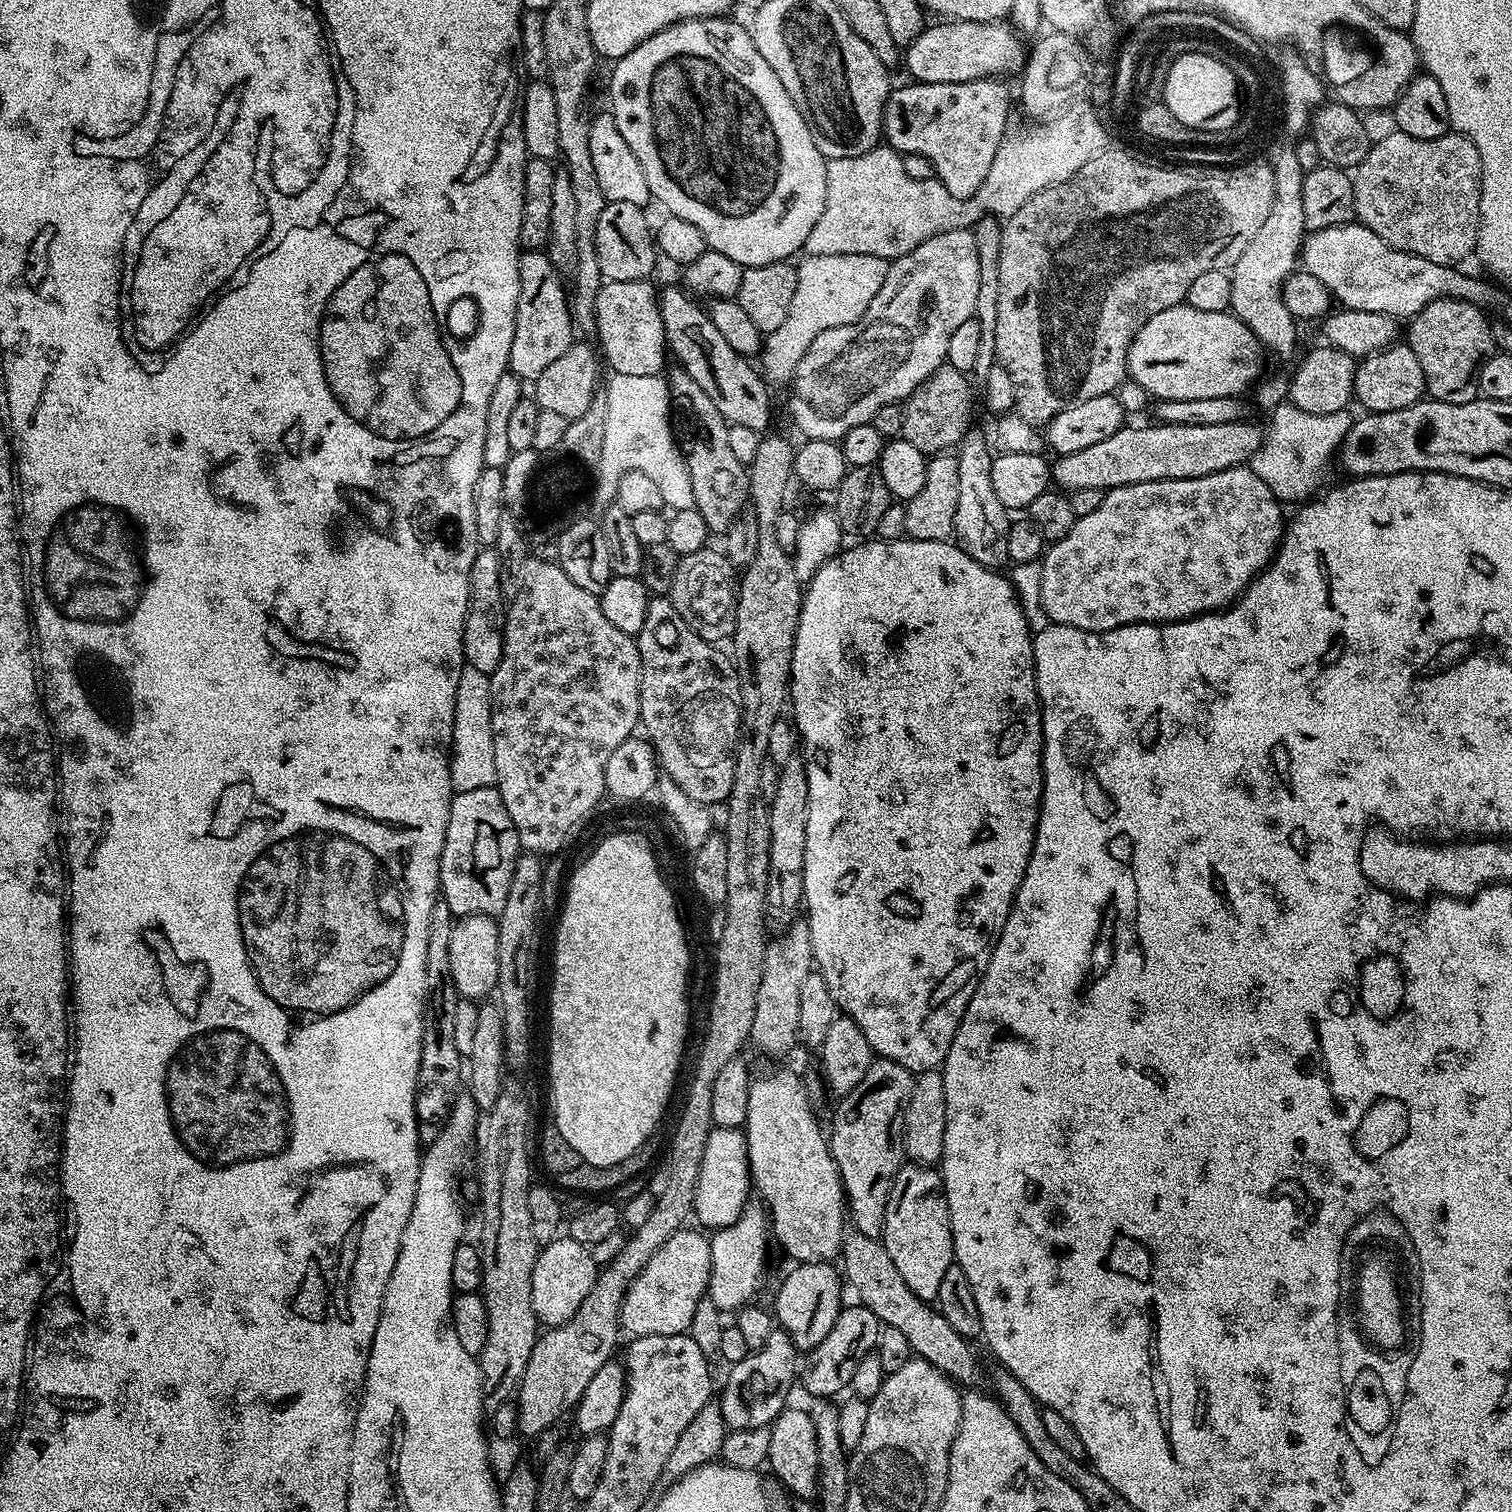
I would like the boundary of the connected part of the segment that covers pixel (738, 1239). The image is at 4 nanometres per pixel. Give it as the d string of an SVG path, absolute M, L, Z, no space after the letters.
M756 1202L749 1203L738 1222L711 1233L710 1278L706 1296L720 1308L721 1313L735 1313L755 1297L752 1295L759 1290L764 1280L764 1267L768 1264L768 1240L770 1244L770 1220L765 1209Z

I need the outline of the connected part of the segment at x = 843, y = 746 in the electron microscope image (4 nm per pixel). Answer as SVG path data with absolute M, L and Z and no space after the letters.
M872 538L872 539L869 539L869 540L868 540L868 541L867 541L867 542L856 542L856 543L853 543L853 544L856 544L856 545L854 545L854 546L853 546L853 548L848 548L848 547L845 547L845 548L844 548L844 549L843 549L843 550L841 550L841 551L839 551L839 552L837 552L837 553L836 553L836 555L834 555L834 556L831 556L831 557L830 557L830 559L829 559L829 560L828 560L828 561L826 561L826 563L825 563L825 564L824 564L824 565L823 565L823 566L822 566L822 567L820 567L820 569L818 569L818 570L817 570L817 571L816 571L816 572L815 572L815 574L813 574L813 576L812 576L812 578L811 578L811 580L809 580L809 581L807 581L807 584L806 584L806 591L805 591L805 592L804 592L804 593L803 593L803 596L802 596L802 603L801 603L801 605L800 605L800 621L799 621L799 622L798 622L798 626L797 626L797 627L796 627L796 637L795 637L795 638L794 638L794 650L793 650L793 651L792 651L792 678L791 678L791 681L790 681L790 712L791 712L791 708L792 708L792 716L793 716L793 718L794 718L794 719L796 719L796 728L797 728L797 730L798 730L798 731L800 731L800 736L801 736L801 738L802 738L802 739L804 739L804 752L803 752L803 751L802 751L802 759L803 759L803 761L804 761L804 769L805 769L805 770L806 770L806 778L807 778L807 779L808 779L808 785L809 785L809 786L810 786L810 798L809 798L809 799L808 799L808 813L807 813L807 814L806 814L806 854L805 854L805 855L804 855L804 899L803 899L803 903L804 903L804 904L805 904L805 905L806 905L806 912L807 912L807 908L808 908L808 913L806 913L806 919L807 919L807 921L808 921L808 929L809 929L809 930L810 930L810 942L811 942L811 943L812 943L812 959L813 959L813 961L814 961L814 964L815 964L815 967L816 967L816 968L817 968L817 969L818 969L818 971L819 971L819 973L820 973L820 975L822 975L822 976L824 976L824 977L825 977L825 978L826 978L826 986L830 986L830 994L831 994L831 995L832 995L832 997L833 997L833 998L834 998L834 1002L835 1002L835 1003L836 1003L836 1007L837 1007L837 1009L839 1009L839 1011L840 1011L840 1012L841 1012L841 1013L843 1013L843 1015L845 1015L845 1016L848 1016L848 1017L850 1017L850 1019L852 1019L852 1020L853 1020L853 1021L854 1021L854 1022L858 1022L858 1030L862 1030L862 1034L866 1034L866 1042L870 1042L870 1046L871 1046L871 1047L872 1047L872 1050L873 1050L873 1053L875 1053L875 1055L876 1055L876 1056L877 1056L877 1057L880 1057L880 1058L883 1058L883 1059L886 1059L886 1060L893 1060L893 1061L894 1061L894 1062L898 1062L898 1063L899 1063L899 1064L901 1064L901 1066L902 1066L902 1067L904 1067L904 1068L905 1068L905 1070L906 1070L906 1071L908 1071L908 1072L911 1072L911 1073L913 1073L913 1074L919 1074L919 1073L922 1073L922 1072L931 1072L931 1071L933 1071L933 1070L936 1070L936 1069L939 1069L939 1068L940 1068L940 1067L941 1067L941 1065L943 1065L943 1063L944 1063L944 1059L945 1059L945 1058L946 1058L946 1054L947 1054L947 1053L948 1053L948 1051L949 1051L949 1050L950 1050L950 1042L954 1042L954 1034L955 1034L955 1033L956 1033L956 1031L957 1031L957 1030L958 1030L958 1026L959 1026L959 1025L960 1025L960 1023L961 1023L961 1022L962 1022L962 1014L963 1014L963 1013L964 1013L964 1011L965 1011L965 1010L966 1010L966 1006L967 1006L967 1005L968 1005L968 1003L969 1003L969 1002L970 1002L970 998L971 998L971 997L972 997L972 995L973 995L973 994L974 994L974 990L975 990L975 989L976 989L976 987L977 987L977 986L978 986L978 982L979 982L979 981L980 981L980 979L981 979L981 978L982 978L982 974L983 974L983 973L984 973L984 971L985 971L985 970L986 970L986 966L987 966L987 965L988 965L988 958L989 958L989 952L990 952L990 949L991 949L991 947L992 947L992 945L993 945L993 943L994 943L994 941L995 941L995 939L996 939L996 937L997 937L997 936L999 936L999 935L1000 935L1000 931L1001 931L1001 930L1002 930L1002 926L1003 926L1003 925L1004 925L1004 923L1005 923L1005 922L1006 922L1006 918L1007 918L1007 917L1008 917L1008 915L1009 915L1009 914L1010 914L1010 910L1011 910L1011 909L1012 909L1012 903L1013 903L1013 902L1014 902L1014 898L1015 898L1015 897L1016 897L1016 891L1017 891L1017 890L1018 890L1018 886L1019 886L1019 885L1020 885L1020 883L1021 883L1021 882L1022 882L1022 878L1023 878L1023 877L1024 877L1024 875L1025 875L1025 874L1026 874L1026 866L1027 866L1027 865L1028 865L1028 863L1029 863L1029 862L1030 862L1030 854L1031 854L1031 853L1032 853L1032 847L1033 847L1033 846L1034 846L1034 838L1035 838L1035 837L1036 837L1036 823L1037 823L1037 822L1038 822L1038 818L1039 818L1039 817L1040 817L1040 799L1041 799L1041 798L1042 798L1042 794L1043 794L1043 793L1044 793L1044 731L1043 731L1043 730L1042 730L1042 718L1041 718L1041 717L1040 717L1040 699L1039 699L1039 698L1038 698L1038 690L1037 690L1037 689L1036 689L1036 667L1035 667L1035 666L1034 666L1034 650L1033 650L1033 649L1032 649L1032 641L1033 641L1033 639L1034 639L1034 633L1033 633L1033 631L1032 631L1032 630L1031 630L1031 629L1029 629L1029 628L1028 628L1028 624L1027 624L1027 620L1026 620L1026 614L1025 614L1025 613L1024 613L1024 612L1023 612L1023 608L1022 608L1022 606L1021 606L1021 605L1020 605L1020 600L1019 600L1019 598L1018 598L1018 597L1017 597L1017 596L1016 596L1016 592L1015 592L1015 588L1014 588L1014 586L1013 586L1013 585L1012 585L1012 581L1011 581L1011 580L1009 580L1009 577L1008 577L1008 576L1007 576L1007 575L1004 575L1004 574L1001 574L1001 573L1000 573L1000 572L999 572L999 571L997 571L997 569L994 569L994 568L987 568L987 567L986 567L986 566L982 566L982 565L981 565L981 564L979 564L979 563L978 563L978 562L974 562L974 558L970 558L970 554L966 554L966 553L965 553L965 552L964 552L964 551L962 551L962 549L960 549L960 547L959 547L959 546L957 546L957 545L956 545L956 544L955 544L955 543L952 543L952 542L949 542L949 541L948 541L948 540L914 540L914 539L911 539L911 538L905 538L905 539L903 539L903 540L882 540L882 539L879 539L879 538Z

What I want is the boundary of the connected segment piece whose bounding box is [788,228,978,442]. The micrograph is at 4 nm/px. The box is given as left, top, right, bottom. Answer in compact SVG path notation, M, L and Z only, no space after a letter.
M969 229L950 230L946 234L938 234L926 242L922 242L914 250L910 250L910 254L899 256L896 260L891 261L886 274L886 282L882 282L882 290L878 290L878 294L874 294L874 302L870 302L866 314L862 314L862 318L858 318L858 322L853 324L822 330L822 334L818 334L818 338L814 338L814 342L810 342L810 350L806 350L802 362L798 362L796 375L790 383L792 393L788 396L788 412L792 415L797 430L801 432L801 437L810 440L839 442L850 430L854 430L854 426L872 423L874 414L878 414L878 410L882 410L882 406L900 404L907 400L918 385L926 382L926 378L930 378L930 374L934 374L934 370L938 370L946 363L948 358L946 349L950 347L950 338L954 335L954 330L958 330L958 326L962 326L962 322L973 319L974 302L978 302L978 246L974 246L974 234Z

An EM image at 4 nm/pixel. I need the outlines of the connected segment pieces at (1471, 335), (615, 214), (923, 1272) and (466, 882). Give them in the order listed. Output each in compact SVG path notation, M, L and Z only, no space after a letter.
M1440 297L1411 319L1411 326L1406 330L1406 343L1422 366L1425 391L1431 399L1451 405L1464 405L1477 399L1479 385L1475 376L1480 364L1495 349L1491 321L1485 316L1483 309L1465 300Z
M608 202L602 210L602 218L598 218L596 231L596 249L598 250L598 266L605 281L634 282L648 280L656 268L658 249L654 239L654 228L648 225L645 209L634 202Z
M908 1162L898 1170L886 1202L882 1243L886 1254L890 1254L890 1262L902 1274L902 1282L920 1300L935 1301L942 1277L954 1262L944 1180L935 1167Z
M495 786L455 793L442 846L439 891L453 917L476 914L499 917L502 906L506 906L510 878L521 852L514 822L510 822L510 814L506 814Z

